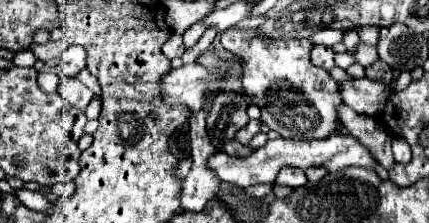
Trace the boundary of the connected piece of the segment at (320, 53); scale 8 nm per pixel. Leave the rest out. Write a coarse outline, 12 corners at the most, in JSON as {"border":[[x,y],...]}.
{"border":[[314,45],[312,65],[334,69],[334,51]]}

